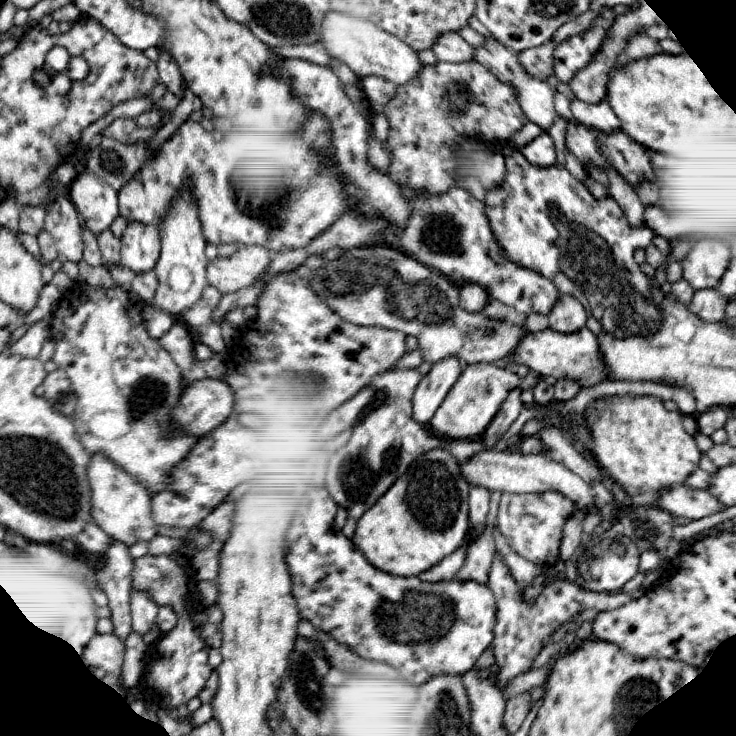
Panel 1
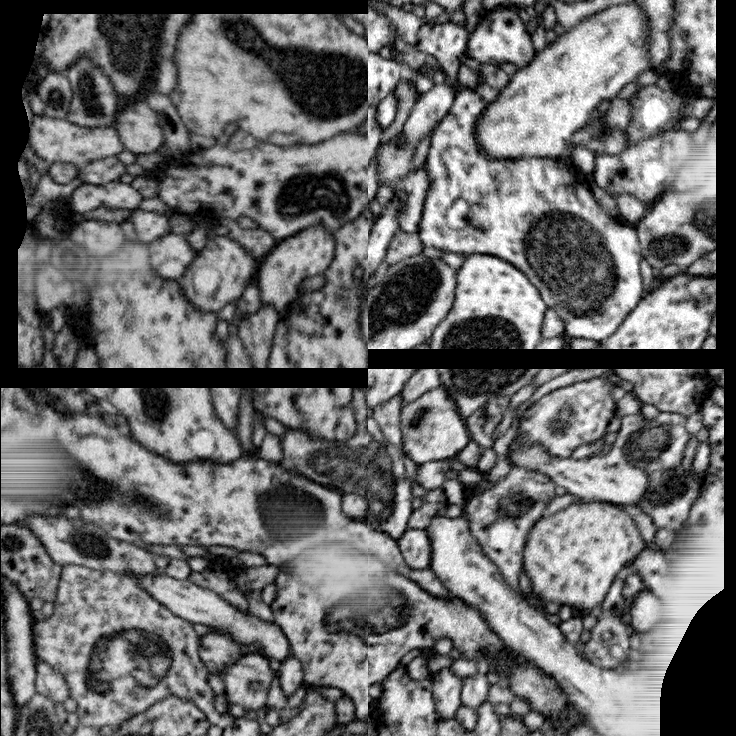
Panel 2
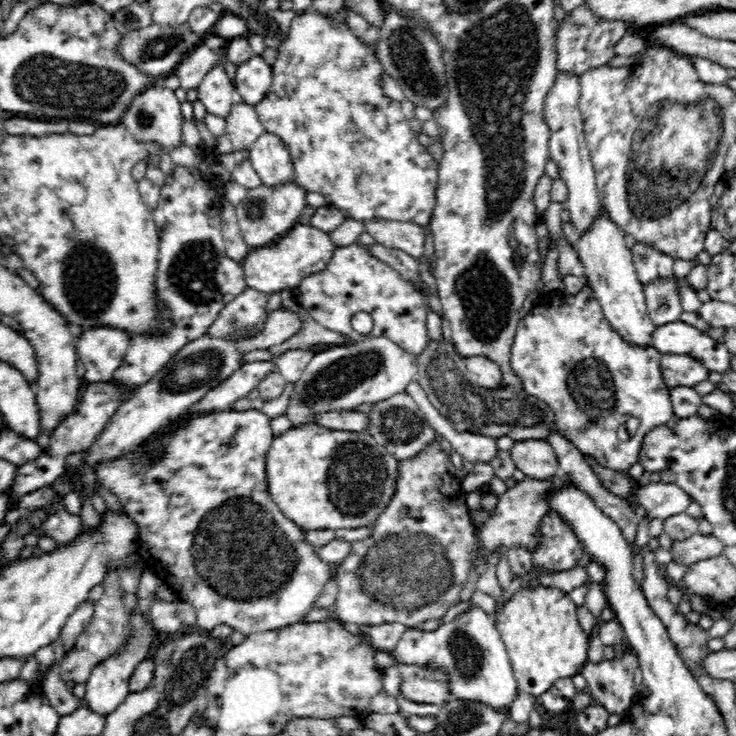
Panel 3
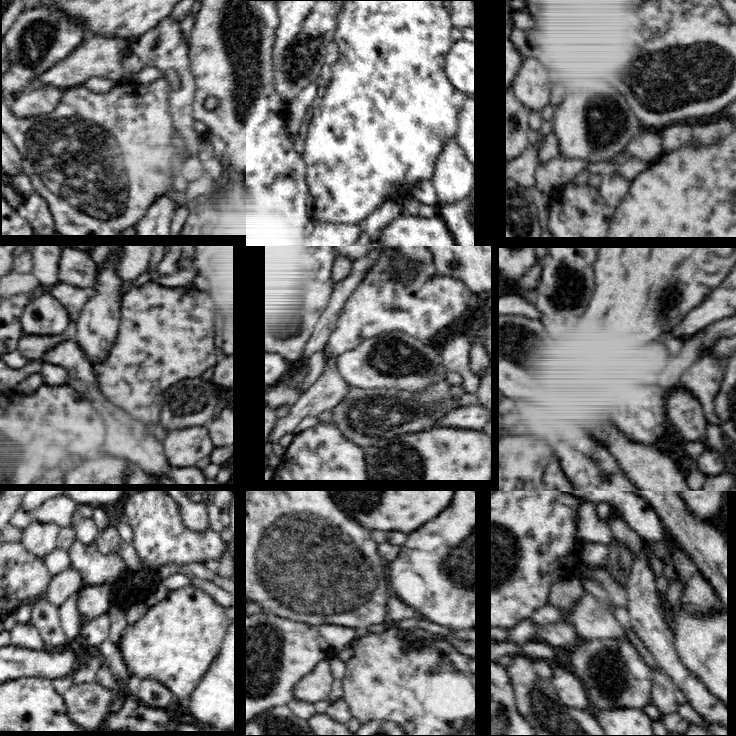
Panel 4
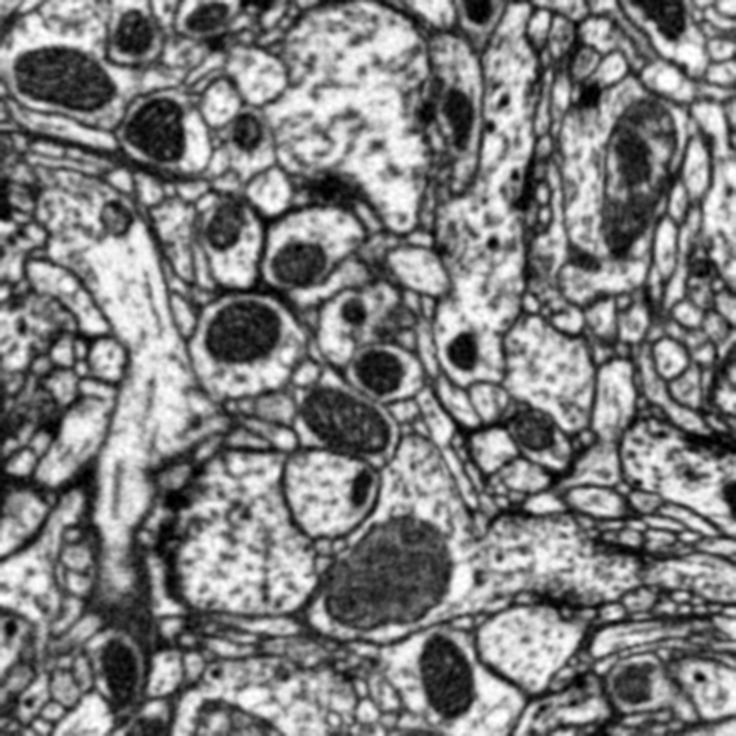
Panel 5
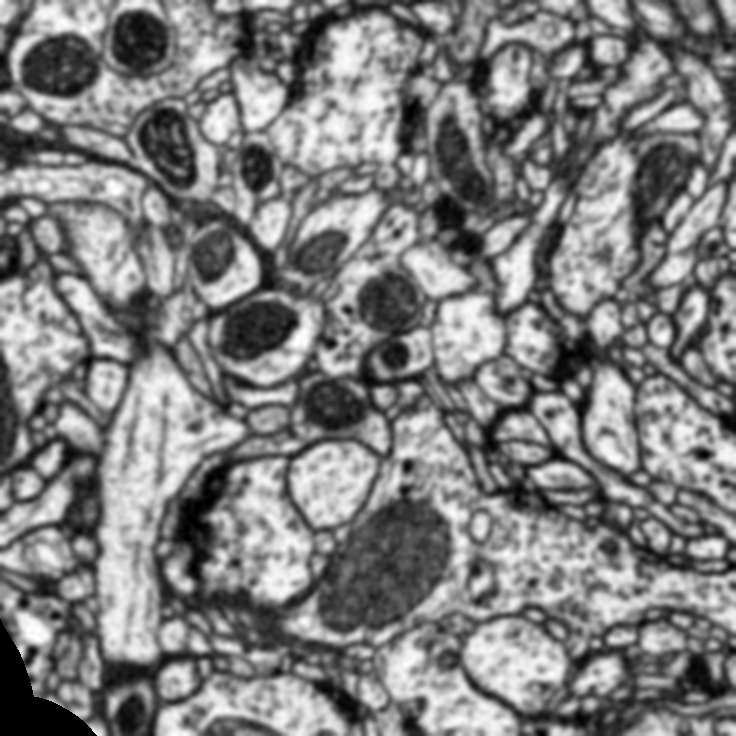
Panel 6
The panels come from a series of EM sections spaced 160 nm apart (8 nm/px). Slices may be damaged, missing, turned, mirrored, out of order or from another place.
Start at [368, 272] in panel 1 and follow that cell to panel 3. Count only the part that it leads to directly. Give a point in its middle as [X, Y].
[443, 373]

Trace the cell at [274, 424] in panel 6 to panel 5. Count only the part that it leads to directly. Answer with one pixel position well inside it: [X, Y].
[279, 409]

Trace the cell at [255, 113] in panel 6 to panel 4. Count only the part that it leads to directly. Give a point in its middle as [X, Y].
[466, 66]

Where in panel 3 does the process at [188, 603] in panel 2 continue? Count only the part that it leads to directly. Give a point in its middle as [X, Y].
[609, 267]

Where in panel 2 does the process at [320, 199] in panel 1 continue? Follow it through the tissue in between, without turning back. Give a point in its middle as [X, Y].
[149, 342]

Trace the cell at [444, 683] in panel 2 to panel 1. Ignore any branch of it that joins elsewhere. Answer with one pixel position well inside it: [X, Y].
[704, 265]

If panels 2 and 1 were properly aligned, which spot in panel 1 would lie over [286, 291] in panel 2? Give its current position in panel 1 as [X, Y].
[231, 350]

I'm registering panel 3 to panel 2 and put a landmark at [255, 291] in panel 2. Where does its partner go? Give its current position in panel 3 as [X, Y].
[298, 228]

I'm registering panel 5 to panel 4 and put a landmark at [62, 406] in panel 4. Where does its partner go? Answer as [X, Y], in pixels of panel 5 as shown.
[657, 452]

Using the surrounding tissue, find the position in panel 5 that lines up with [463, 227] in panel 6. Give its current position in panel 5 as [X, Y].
[470, 246]

